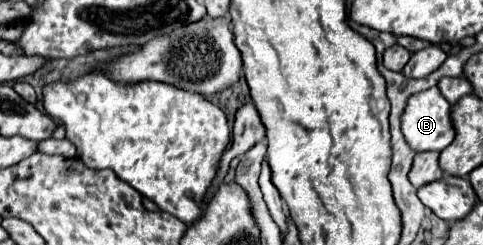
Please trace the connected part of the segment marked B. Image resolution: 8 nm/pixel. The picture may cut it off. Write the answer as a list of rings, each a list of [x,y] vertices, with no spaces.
[[[436,86],[418,92],[408,98],[400,128],[414,152],[440,152],[442,148],[422,146],[448,146],[454,140],[454,128],[450,124],[450,104],[444,100]]]

